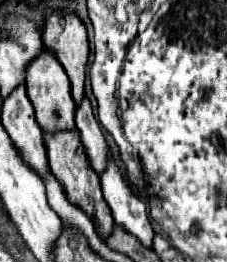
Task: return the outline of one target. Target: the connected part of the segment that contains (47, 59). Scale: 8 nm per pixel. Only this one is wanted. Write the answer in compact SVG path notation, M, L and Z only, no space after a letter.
M43 48L43 52L27 64L25 76L27 76L25 78L27 96L35 108L39 126L41 128L73 128L75 126L75 120L73 120L75 100L71 96L71 84L67 80L65 70L59 64L59 60L51 52L47 52L47 48Z

